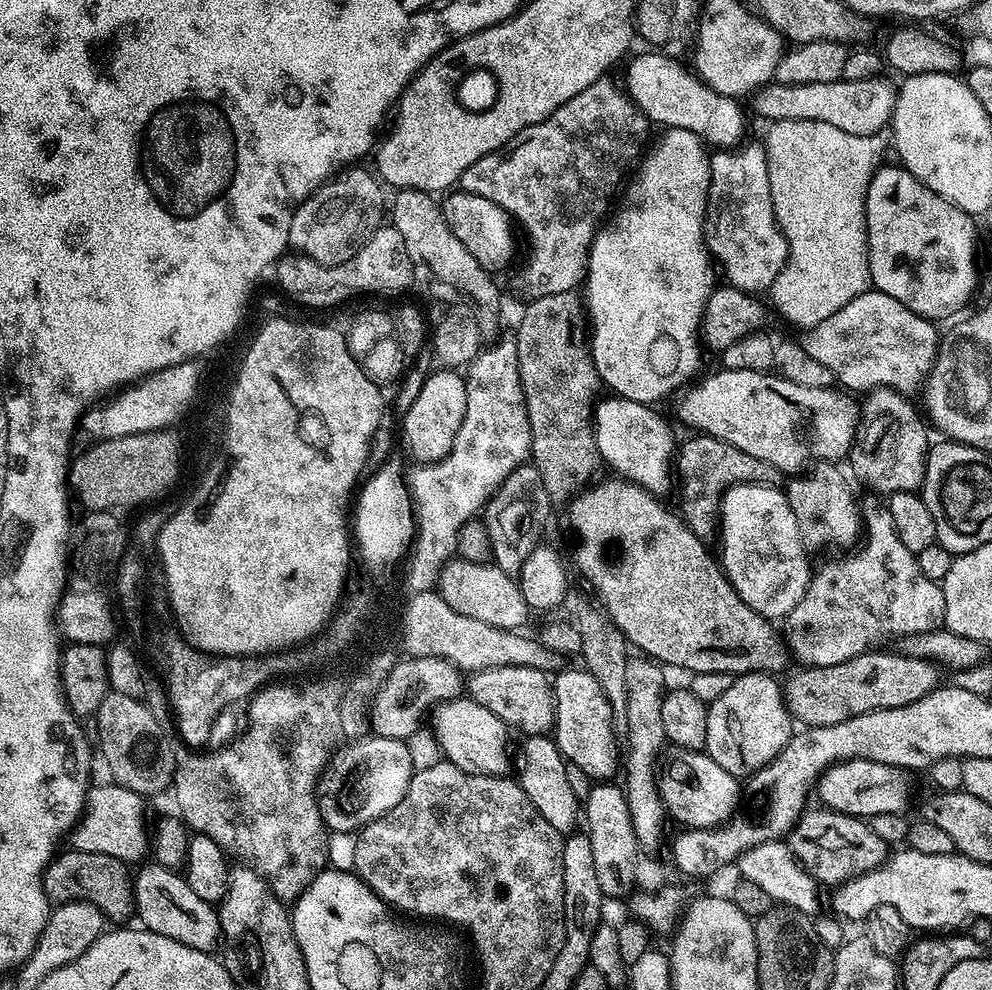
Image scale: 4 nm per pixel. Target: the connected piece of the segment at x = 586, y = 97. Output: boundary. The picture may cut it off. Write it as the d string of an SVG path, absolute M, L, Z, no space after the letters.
M605 78L586 86L586 90L582 90L582 94L574 94L574 98L570 98L570 102L558 106L558 110L554 110L554 114L550 114L550 118L546 118L534 126L526 126L518 134L514 134L514 138L510 138L510 142L506 142L501 148L482 158L478 158L478 162L474 162L462 174L459 187L463 191L472 192L482 198L490 198L490 202L505 208L519 227L520 224L524 227L524 232L528 235L529 242L532 243L532 253L528 256L528 265L520 272L520 292L528 299L528 302L535 302L538 298L549 297L550 294L559 294L562 291L577 291L585 283L592 239L596 237L596 233L601 227L600 219L603 218L604 211L608 208L608 199L611 198L612 191L615 190L616 183L620 180L620 168L630 167L629 169L631 169L637 163L638 157L641 155L640 143L647 138L648 128L650 129L648 117L633 105L632 97L628 95L627 91L621 85L619 88L612 78Z

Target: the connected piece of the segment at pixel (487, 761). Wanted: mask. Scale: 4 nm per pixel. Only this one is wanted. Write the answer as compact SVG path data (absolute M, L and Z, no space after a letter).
M457 698L446 700L439 705L435 716L434 731L447 763L458 766L458 770L477 772L483 776L509 775L508 735L510 735L510 729L502 722L502 718L498 718L498 714L490 714L486 706L478 706L478 702L470 698Z

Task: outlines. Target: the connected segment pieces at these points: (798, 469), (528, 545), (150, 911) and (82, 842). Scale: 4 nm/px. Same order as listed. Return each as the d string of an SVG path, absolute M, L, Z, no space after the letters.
M729 368L719 371L706 377L696 388L689 387L679 397L680 420L692 430L730 442L730 446L738 446L738 450L746 450L746 454L770 462L770 466L785 474L803 473L813 462L840 462L847 457L860 422L860 404L852 401L847 391L835 387L794 386L794 382L786 382L771 371Z
M531 462L515 468L492 495L482 513L482 521L489 530L493 557L498 558L498 566L506 575L519 577L524 557L529 556L537 544L541 543L543 536L540 535L548 524L548 515L552 508L554 502L549 498L542 477Z
M155 866L143 868L134 876L136 916L141 920L139 923L147 931L174 938L174 942L182 942L182 946L190 946L209 954L215 953L222 944L219 911L198 898L198 894L190 890L187 879L179 871Z
M107 783L97 788L95 785L89 791L84 811L70 833L71 847L78 852L110 854L110 858L118 858L129 866L139 865L139 860L150 852L150 824L144 821L145 797L126 790L121 784Z

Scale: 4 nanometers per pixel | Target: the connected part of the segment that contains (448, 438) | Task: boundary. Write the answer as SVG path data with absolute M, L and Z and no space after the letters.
M436 370L433 376L425 378L424 385L417 390L404 416L404 440L408 443L407 451L412 460L416 459L421 465L434 464L452 449L466 414L464 382L465 377L456 370Z

